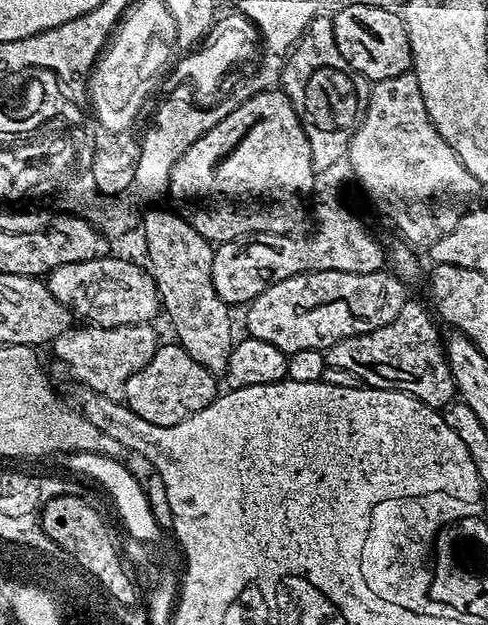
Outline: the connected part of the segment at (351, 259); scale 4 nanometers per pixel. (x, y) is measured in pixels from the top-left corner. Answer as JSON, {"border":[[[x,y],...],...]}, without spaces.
{"border":[[[331,196],[328,200],[323,200],[319,204],[319,209],[314,209],[313,220],[316,220],[315,233],[311,237],[299,236],[300,234],[280,234],[278,232],[248,232],[245,236],[238,236],[232,240],[224,240],[215,248],[213,254],[213,290],[217,290],[217,294],[222,298],[228,306],[246,306],[251,303],[252,300],[257,298],[257,294],[261,294],[265,290],[269,290],[269,286],[273,286],[277,282],[281,282],[285,278],[293,278],[297,274],[302,272],[320,272],[321,270],[341,270],[342,272],[348,272],[349,274],[373,274],[374,272],[384,271],[385,268],[385,248],[384,245],[379,245],[377,241],[371,237],[371,232],[367,229],[367,224],[358,216],[357,213],[351,209],[351,204],[347,200],[338,200],[337,197]]]}

